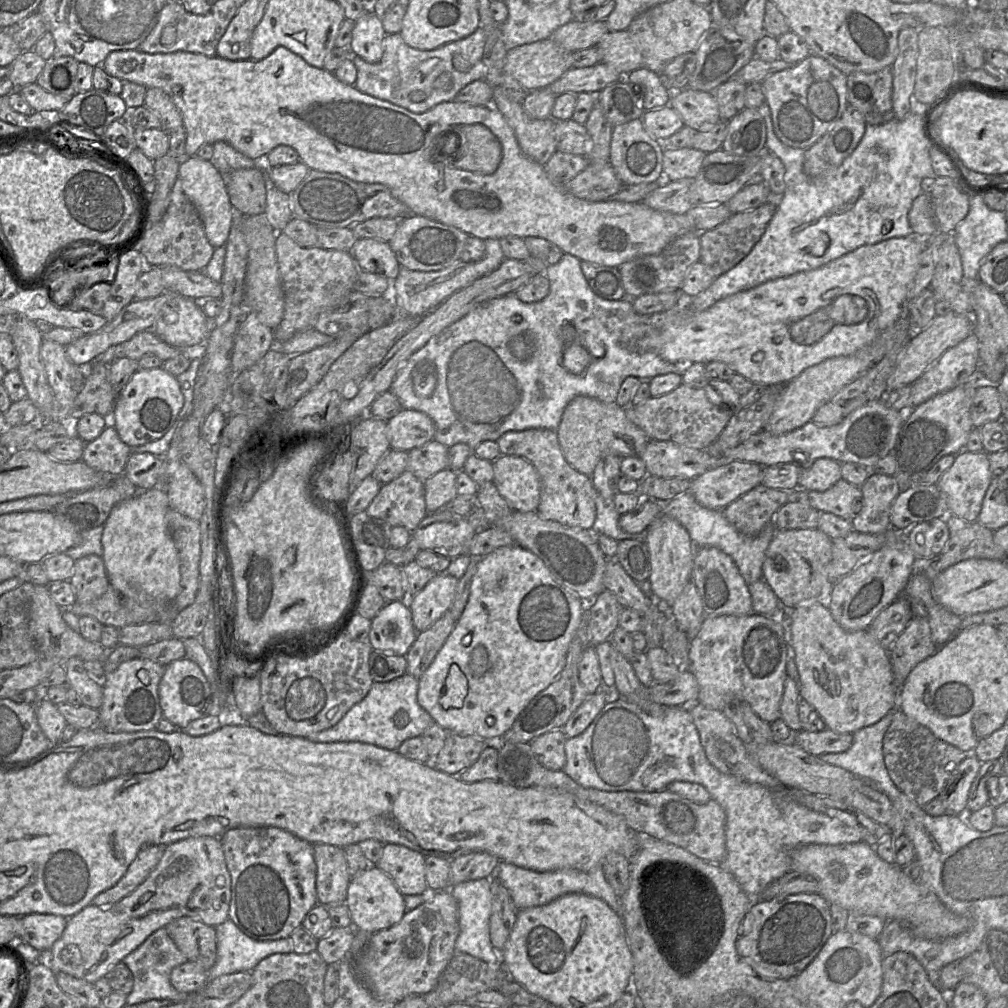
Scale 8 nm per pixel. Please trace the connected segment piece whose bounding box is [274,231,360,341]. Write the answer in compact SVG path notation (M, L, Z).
M278 231L276 257L285 302L283 318L274 329L276 341L286 341L300 331L314 328L321 313L336 309L354 291L360 269L351 252L321 246L301 247L283 231Z

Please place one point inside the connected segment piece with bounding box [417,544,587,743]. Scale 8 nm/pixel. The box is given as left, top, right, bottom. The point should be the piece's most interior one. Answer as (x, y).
(510, 643)

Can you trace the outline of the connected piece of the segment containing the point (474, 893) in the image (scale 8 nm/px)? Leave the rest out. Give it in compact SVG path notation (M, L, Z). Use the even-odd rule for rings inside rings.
M482 878L459 883L450 888L458 904L460 932L455 942L455 952L469 954L488 964L503 964L501 953L496 951L490 939L490 916L492 913L491 879Z

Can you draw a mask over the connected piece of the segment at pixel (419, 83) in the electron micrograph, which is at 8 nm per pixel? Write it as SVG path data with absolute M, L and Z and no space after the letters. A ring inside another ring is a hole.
M478 27L465 38L444 44L433 50L419 50L408 46L400 33L386 34L382 40L383 54L376 63L364 61L358 55L350 55L356 68L354 86L361 92L389 101L413 113L422 113L437 104L455 100L458 92L469 83L485 79L486 66L482 61L485 46L485 31ZM460 54L471 64L468 72L459 72L453 65L453 58ZM442 73L450 74L452 87L438 90L433 87L435 79Z

